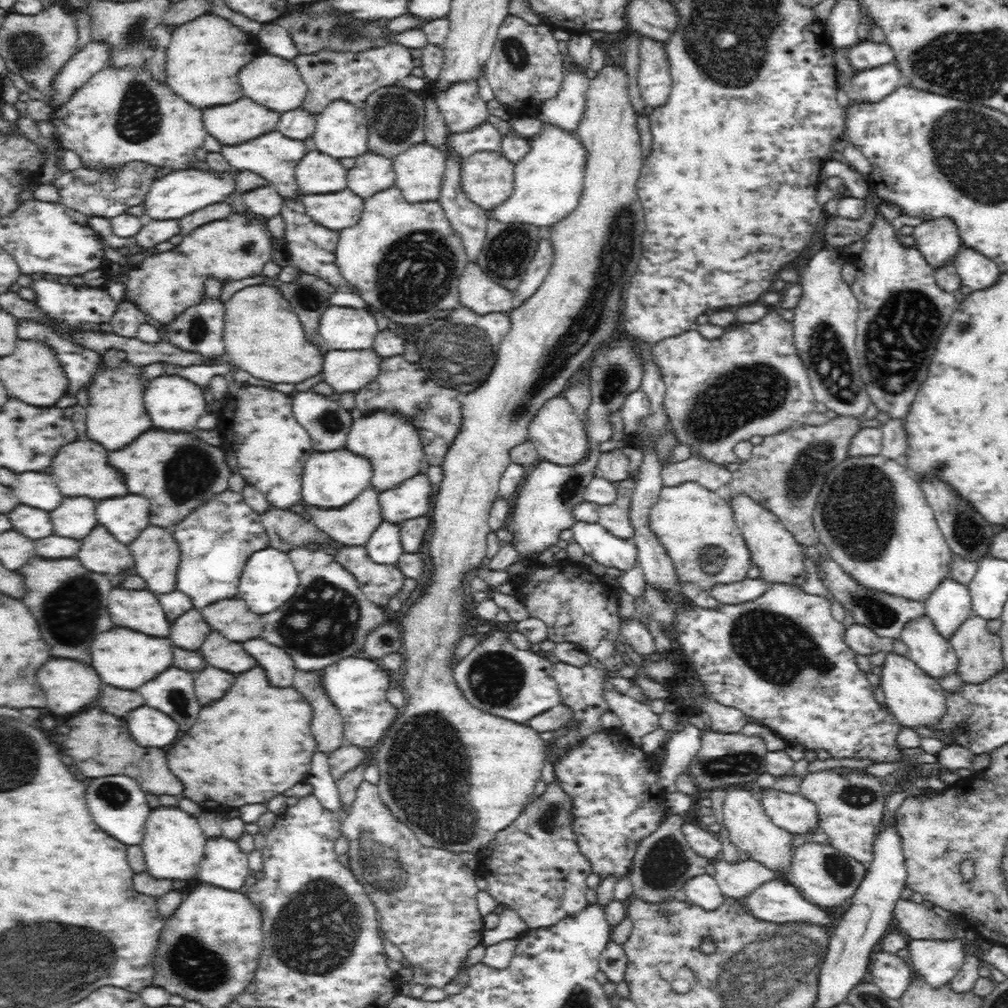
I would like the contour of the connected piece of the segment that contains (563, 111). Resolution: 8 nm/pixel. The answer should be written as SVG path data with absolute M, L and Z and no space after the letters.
M572 62L569 71L564 73L558 94L550 100L544 100L534 115L542 123L552 123L564 131L575 132L583 119L589 79L588 72L580 71L578 65Z

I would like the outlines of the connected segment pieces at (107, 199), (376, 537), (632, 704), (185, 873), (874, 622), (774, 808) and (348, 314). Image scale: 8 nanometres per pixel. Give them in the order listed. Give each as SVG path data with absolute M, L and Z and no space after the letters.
M130 162L126 166L120 177L105 176L104 179L86 171L61 172L60 176L52 182L58 192L58 204L89 217L102 216L107 219L125 214L128 208L142 205L152 184L158 178L152 171L152 166L140 162Z
M382 522L364 545L370 559L378 564L397 564L403 553L399 525Z
M613 687L605 688L603 697L609 704L609 711L612 711L622 721L623 725L619 732L630 738L634 747L641 748L642 736L659 728L659 716L652 712L650 704L639 703Z
M154 807L149 812L145 824L145 838L139 845L144 855L147 874L154 880L184 880L186 882L198 878L201 858L204 856L204 835L198 818L181 811L178 807Z
M822 560L822 570L826 576L826 588L830 590L830 594L834 598L838 598L846 611L850 612L856 623L867 626L873 630L878 636L889 641L898 639L902 634L902 628L910 621L912 617L918 617L925 612L925 604L922 601L908 600L904 596L894 596L893 593L878 592L877 589L866 588L864 584L858 584L849 575L846 569L842 568L836 560Z
M770 788L764 790L760 798L766 814L776 826L792 834L806 835L818 830L818 811L804 796Z
M330 306L319 324L319 335L332 351L355 353L373 346L378 332L374 316L366 309Z

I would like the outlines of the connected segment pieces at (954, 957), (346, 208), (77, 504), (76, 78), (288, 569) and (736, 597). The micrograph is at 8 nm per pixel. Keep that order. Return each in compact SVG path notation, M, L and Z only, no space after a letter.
M914 940L907 945L908 962L913 974L922 975L930 987L949 984L964 964L963 942L947 940Z
M348 188L332 195L303 195L307 216L328 231L340 232L358 224L364 209L364 199Z
M66 498L54 512L50 512L54 534L82 540L98 526L94 516L94 502L86 498Z
M92 40L83 46L74 56L61 68L58 76L54 78L54 85L58 89L58 94L54 96L54 102L48 102L56 109L62 106L71 93L107 66L107 58L110 54L108 42L98 42Z
M268 547L250 555L246 566L239 576L238 598L242 598L248 608L256 614L268 614L278 610L284 602L288 602L299 587L299 576L290 557L281 550Z
M761 578L744 579L734 584L716 586L712 590L712 597L720 603L737 605L762 596L771 585Z

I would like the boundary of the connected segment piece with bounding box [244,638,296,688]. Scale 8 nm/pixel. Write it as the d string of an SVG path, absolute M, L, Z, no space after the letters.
M260 638L248 640L244 644L244 648L266 670L272 686L280 686L280 688L292 686L292 678L294 678L296 668L294 668L294 662L290 660L290 656L282 648L268 644L266 640L260 640Z

